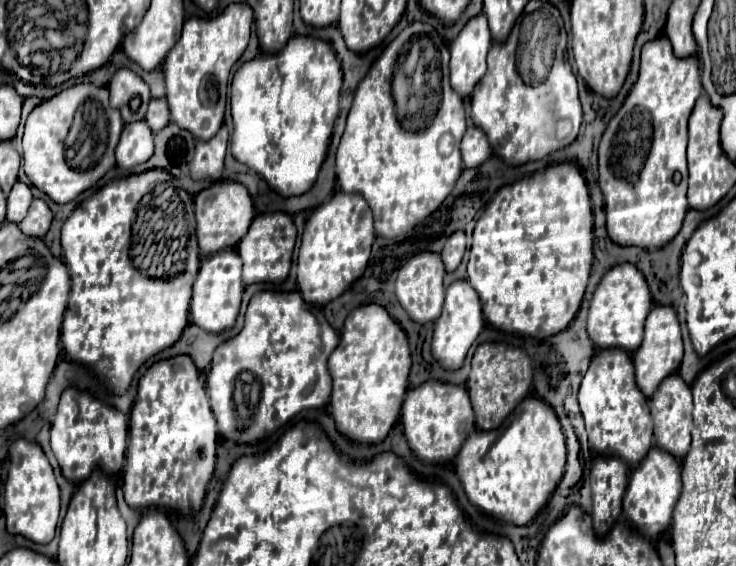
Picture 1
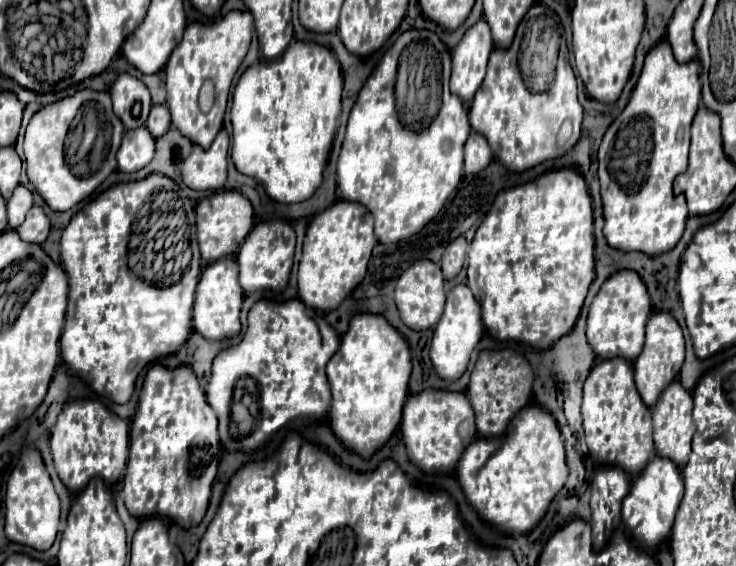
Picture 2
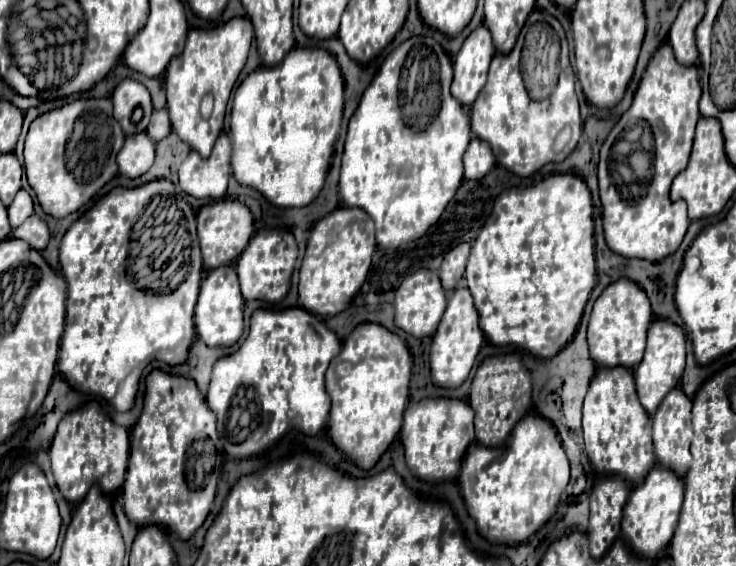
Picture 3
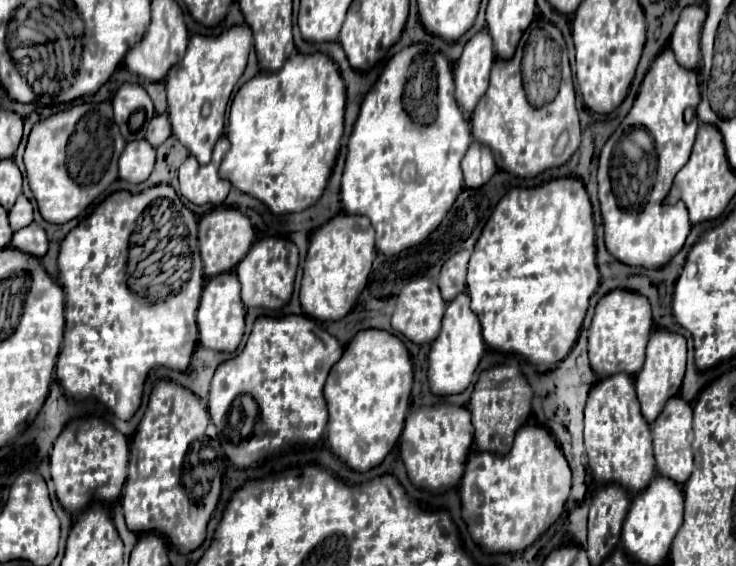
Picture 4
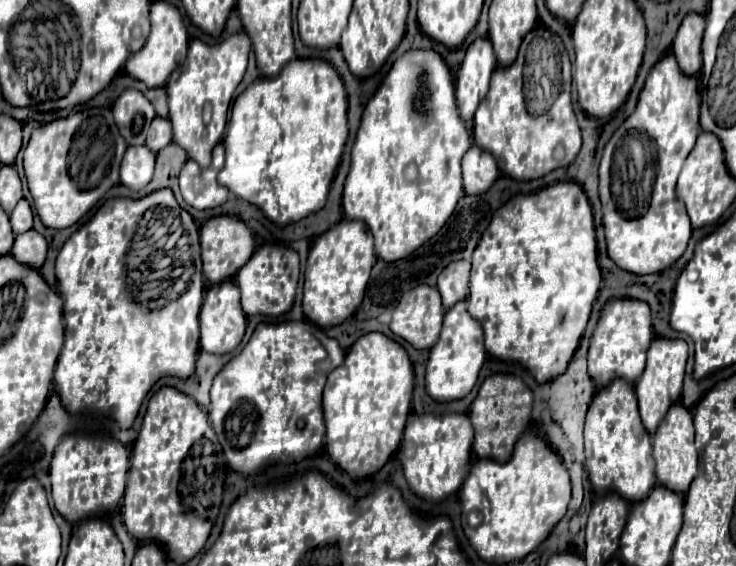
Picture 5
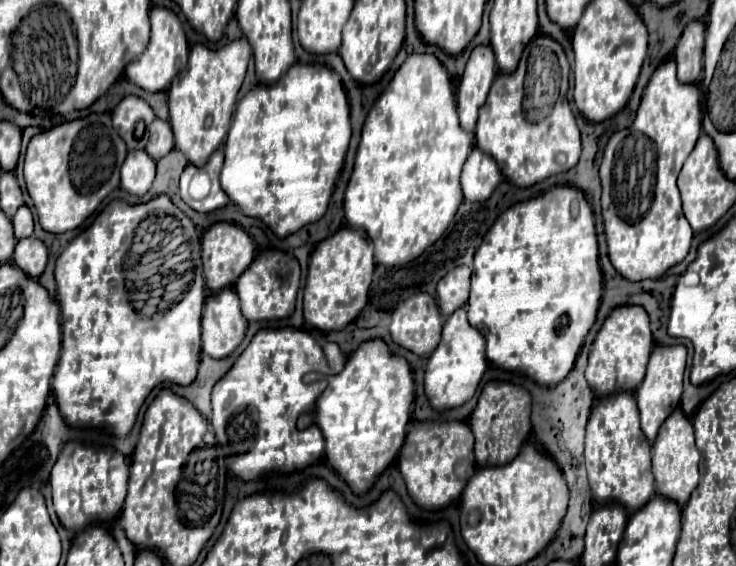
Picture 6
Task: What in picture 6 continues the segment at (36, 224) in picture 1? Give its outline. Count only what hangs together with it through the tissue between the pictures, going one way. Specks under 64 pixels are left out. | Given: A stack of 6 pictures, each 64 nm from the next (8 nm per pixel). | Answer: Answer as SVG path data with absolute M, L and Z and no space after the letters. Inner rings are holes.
M28 236L24 240L18 240L16 250L14 250L14 262L28 276L36 278L38 274L42 274L46 260L48 260L48 250L42 240L38 240L36 236Z

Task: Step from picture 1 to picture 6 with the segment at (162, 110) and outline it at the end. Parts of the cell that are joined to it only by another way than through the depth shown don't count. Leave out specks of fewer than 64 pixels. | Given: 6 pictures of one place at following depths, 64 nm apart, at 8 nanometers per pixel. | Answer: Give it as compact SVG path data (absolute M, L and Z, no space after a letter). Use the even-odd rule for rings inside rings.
M156 118L148 132L150 132L150 138L148 138L148 144L146 144L146 152L154 160L158 160L160 156L164 156L166 152L170 152L174 148L174 138L172 138L170 122Z

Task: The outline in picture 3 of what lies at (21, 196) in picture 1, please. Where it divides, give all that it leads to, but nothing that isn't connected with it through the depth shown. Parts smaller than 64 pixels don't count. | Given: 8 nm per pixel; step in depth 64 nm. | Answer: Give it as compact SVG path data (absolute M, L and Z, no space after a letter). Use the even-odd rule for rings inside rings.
M22 188L22 190L14 196L12 204L8 206L10 226L12 226L12 228L18 228L32 212L34 212L34 208L32 208L32 198L30 198L30 194Z

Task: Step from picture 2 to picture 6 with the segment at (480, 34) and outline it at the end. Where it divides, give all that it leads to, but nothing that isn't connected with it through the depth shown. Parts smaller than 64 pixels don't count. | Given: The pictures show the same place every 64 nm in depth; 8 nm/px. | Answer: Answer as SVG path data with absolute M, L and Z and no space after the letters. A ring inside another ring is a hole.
M476 46L466 62L458 86L458 116L464 130L472 132L478 120L478 108L484 104L490 84L496 76L496 58L490 46Z

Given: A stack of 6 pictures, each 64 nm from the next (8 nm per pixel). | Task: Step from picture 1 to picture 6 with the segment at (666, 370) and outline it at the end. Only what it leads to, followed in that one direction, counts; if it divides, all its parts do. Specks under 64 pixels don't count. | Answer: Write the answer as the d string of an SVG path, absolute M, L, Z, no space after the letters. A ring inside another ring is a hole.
M656 344L654 346L646 376L634 394L636 402L638 402L640 418L642 418L642 430L650 442L656 438L656 432L658 432L660 424L668 418L668 414L680 406L684 368L686 368L686 346L682 346L682 344L676 344L676 346Z

